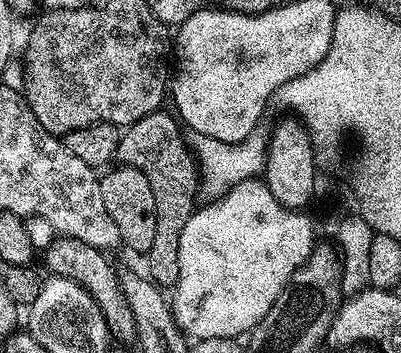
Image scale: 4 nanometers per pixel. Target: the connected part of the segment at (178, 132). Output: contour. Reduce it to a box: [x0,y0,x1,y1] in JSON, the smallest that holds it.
[115,111,201,287]

